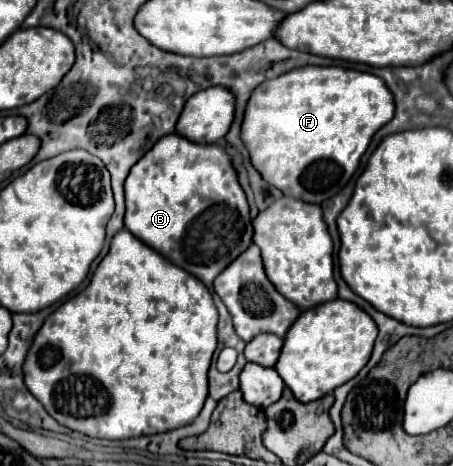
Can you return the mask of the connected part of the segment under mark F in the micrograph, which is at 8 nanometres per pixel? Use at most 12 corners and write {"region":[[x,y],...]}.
{"region":[[306,65],[252,91],[266,183],[320,205],[392,117],[380,77]]}

